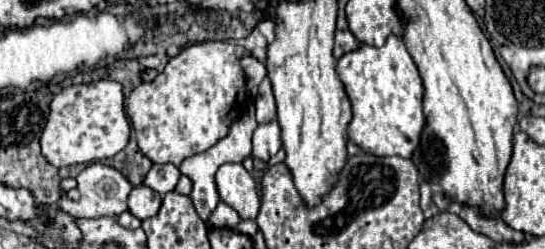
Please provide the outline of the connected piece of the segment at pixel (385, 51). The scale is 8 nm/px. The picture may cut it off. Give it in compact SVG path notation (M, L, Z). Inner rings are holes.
M388 36L386 44L382 48L360 44L356 50L344 54L338 60L336 74L344 84L344 90L352 102L352 120L348 124L348 138L362 148L368 154L374 156L400 156L400 158L412 158L420 144L422 128L426 126L426 118L422 114L422 78L416 70L414 60L410 58L404 40L400 36Z

